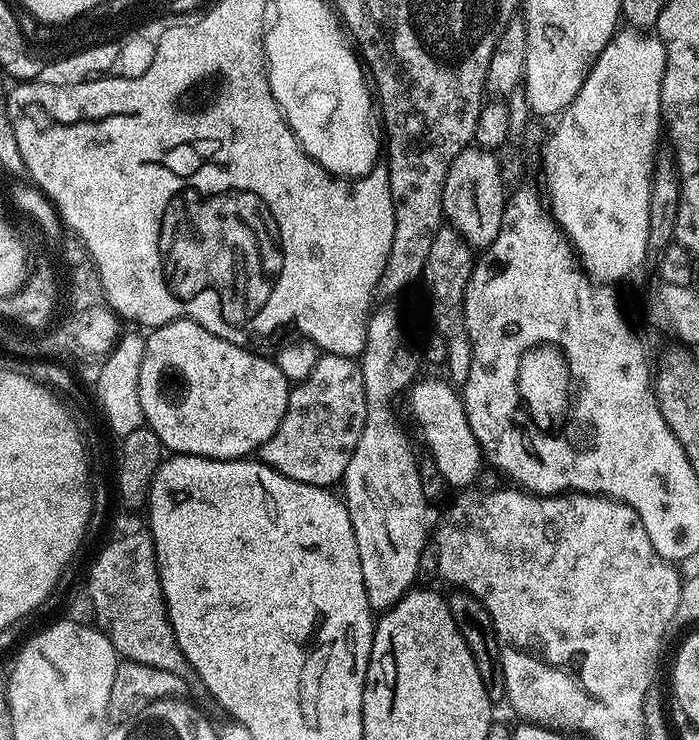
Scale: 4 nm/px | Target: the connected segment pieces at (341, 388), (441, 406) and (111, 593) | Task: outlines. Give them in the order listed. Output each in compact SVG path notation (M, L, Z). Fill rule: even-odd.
M323 353L311 374L289 391L286 414L275 434L258 450L258 458L288 478L333 487L343 479L365 418L365 380L359 363L353 357Z
M421 377L410 386L404 399L411 418L422 430L439 474L454 486L469 487L469 483L477 478L484 467L484 455L470 430L469 419L465 416L463 401L457 389L447 379Z
M137 530L117 535L115 539L100 553L95 553L91 567L92 587L86 596L92 599L95 627L104 632L106 638L110 638L117 657L187 677L190 672L188 660L182 654L170 626L152 535L147 530Z

